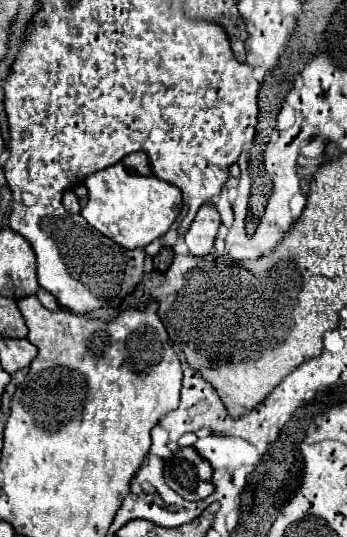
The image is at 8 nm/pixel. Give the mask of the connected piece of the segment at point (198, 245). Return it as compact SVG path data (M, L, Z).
M202 204L198 208L198 214L184 234L184 242L190 248L190 254L194 256L206 256L210 254L214 246L214 238L220 226L220 214L212 204Z

